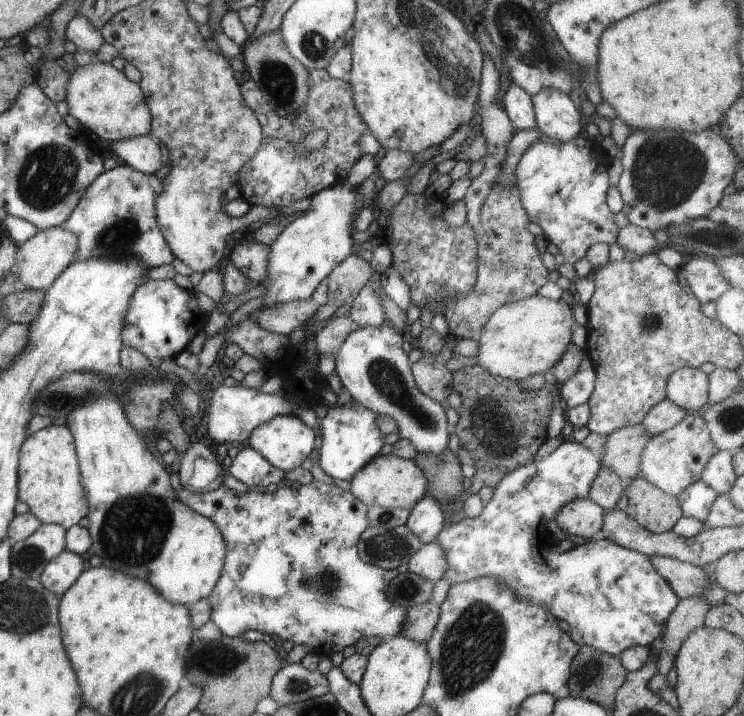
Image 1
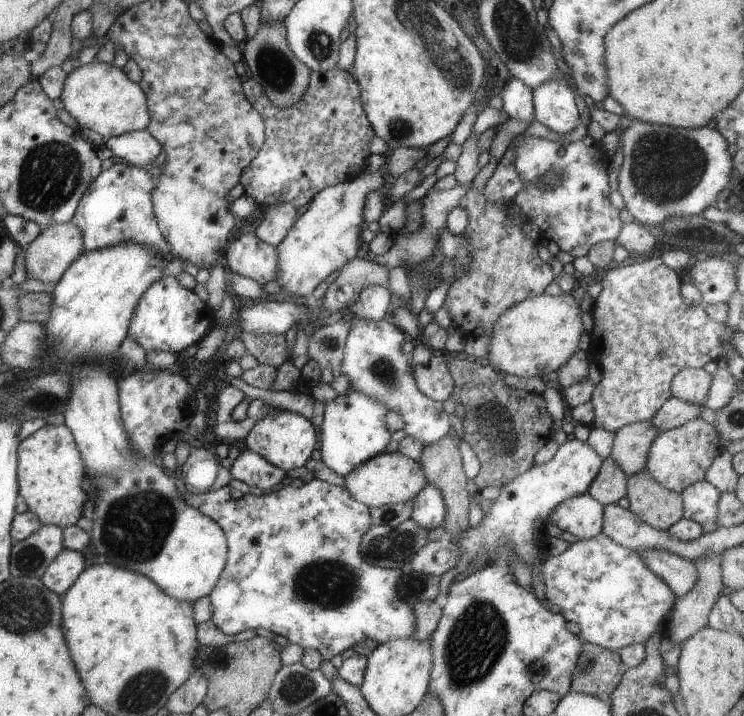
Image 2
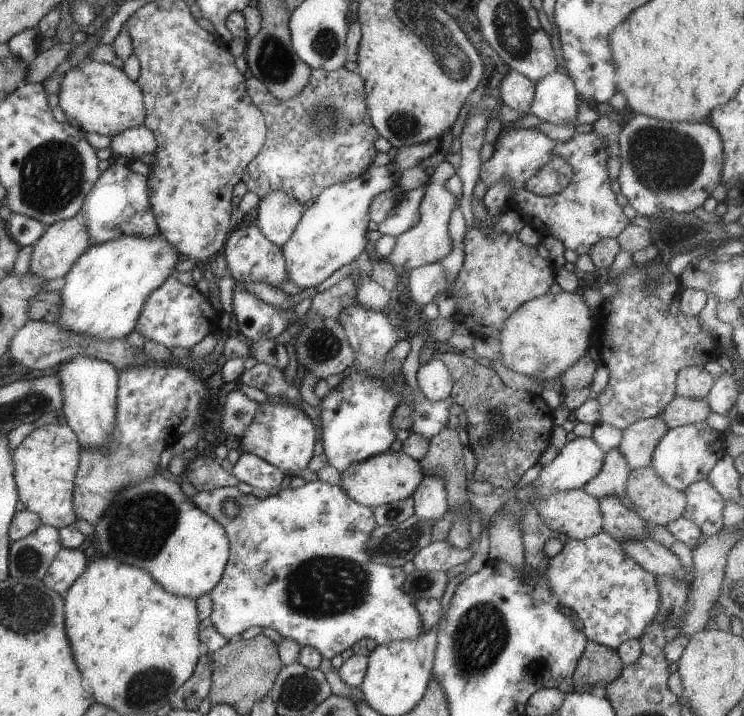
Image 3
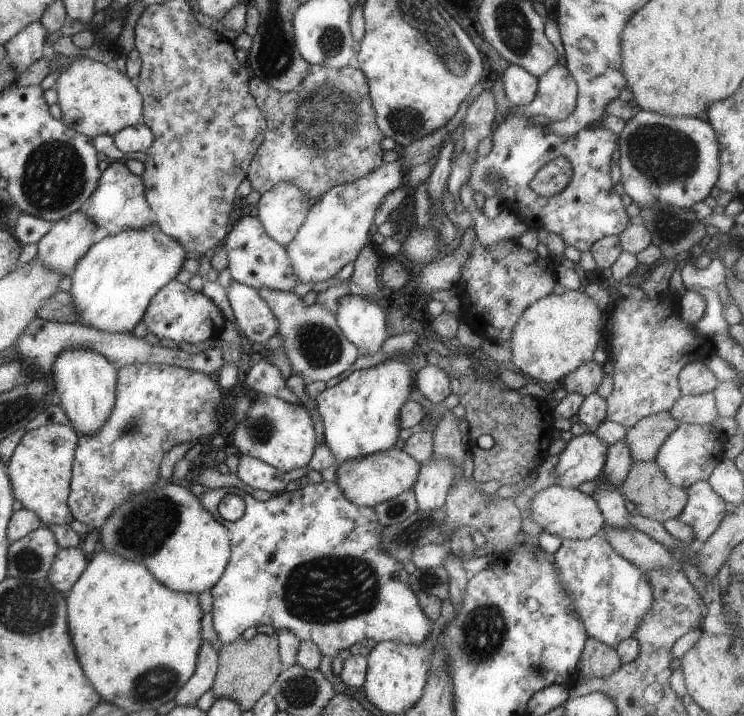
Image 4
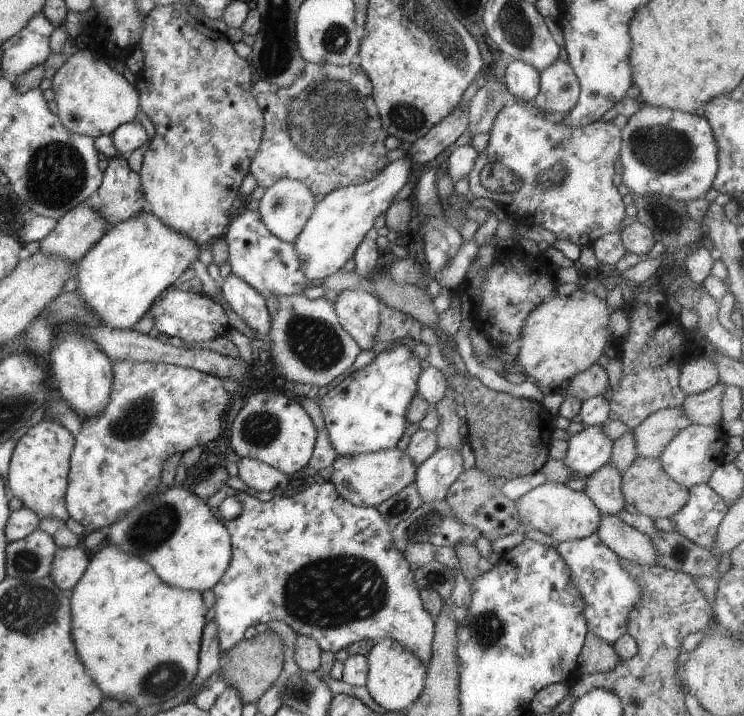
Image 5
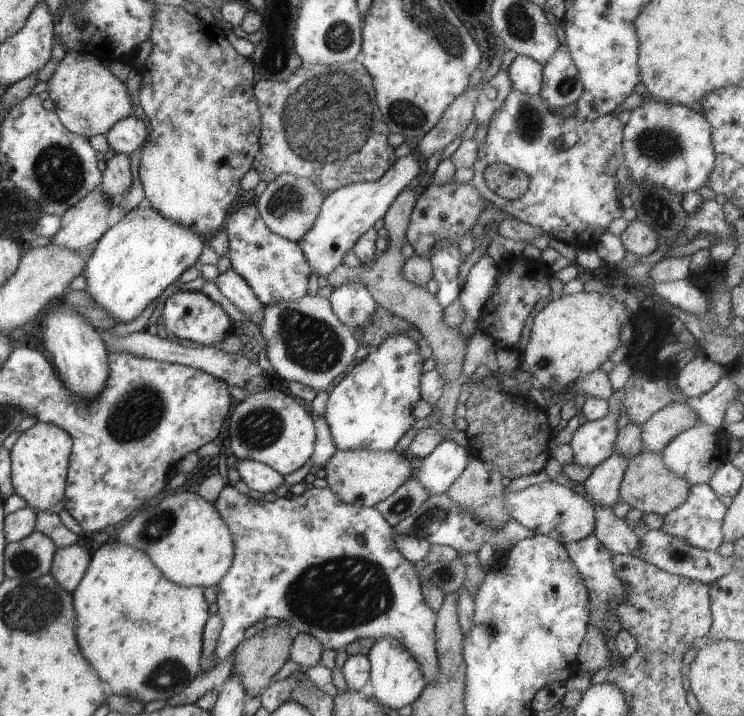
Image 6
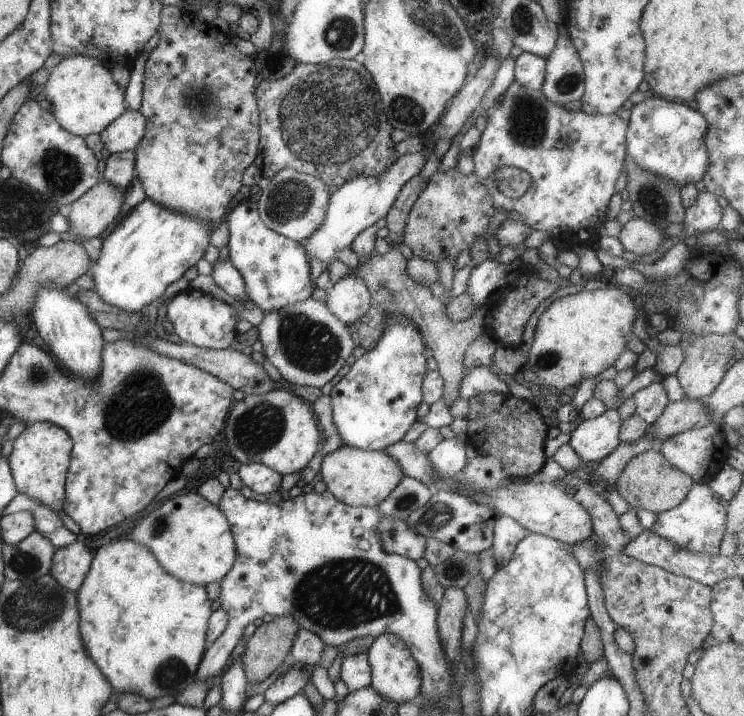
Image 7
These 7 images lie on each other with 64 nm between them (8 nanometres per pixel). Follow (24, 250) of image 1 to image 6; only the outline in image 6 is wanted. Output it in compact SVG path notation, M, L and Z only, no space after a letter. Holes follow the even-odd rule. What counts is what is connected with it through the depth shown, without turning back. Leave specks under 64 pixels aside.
M96 187L61 215L61 228L50 236L50 243L59 244L71 252L84 253L91 242L97 242L107 232L107 217L113 206Z

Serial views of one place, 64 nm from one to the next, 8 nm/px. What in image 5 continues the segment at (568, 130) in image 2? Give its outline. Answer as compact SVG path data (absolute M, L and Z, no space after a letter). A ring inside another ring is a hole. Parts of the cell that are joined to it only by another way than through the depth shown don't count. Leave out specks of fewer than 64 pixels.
M557 58L539 75L539 90L533 97L533 108L544 114L569 112L578 99L579 82L569 62Z

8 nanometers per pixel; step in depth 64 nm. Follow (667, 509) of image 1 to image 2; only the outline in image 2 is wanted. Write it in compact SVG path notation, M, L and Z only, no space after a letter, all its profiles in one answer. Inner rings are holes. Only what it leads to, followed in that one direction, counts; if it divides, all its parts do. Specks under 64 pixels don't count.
M641 469L626 478L625 497L629 501L628 512L658 531L682 517L681 494L657 484L647 470Z

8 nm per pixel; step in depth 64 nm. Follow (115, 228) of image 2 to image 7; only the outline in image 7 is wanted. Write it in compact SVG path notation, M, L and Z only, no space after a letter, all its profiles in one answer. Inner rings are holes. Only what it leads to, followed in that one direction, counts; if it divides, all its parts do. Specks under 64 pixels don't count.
M134 150L106 154L104 170L100 174L100 180L105 180L115 188L125 189L131 182L131 178L135 176L133 171Z

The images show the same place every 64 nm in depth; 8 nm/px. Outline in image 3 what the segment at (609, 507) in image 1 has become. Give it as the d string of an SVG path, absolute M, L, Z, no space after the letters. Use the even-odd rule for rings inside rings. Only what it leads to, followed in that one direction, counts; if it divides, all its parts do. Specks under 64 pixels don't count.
M617 446L604 454L603 466L597 476L581 486L581 490L597 498L603 496L624 496L625 482L629 468Z

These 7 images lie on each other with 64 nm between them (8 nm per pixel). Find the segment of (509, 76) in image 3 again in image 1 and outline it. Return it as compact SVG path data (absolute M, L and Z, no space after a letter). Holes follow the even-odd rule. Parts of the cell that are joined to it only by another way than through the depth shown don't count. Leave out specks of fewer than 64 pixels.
M511 84L501 102L502 110L509 118L514 131L533 129L536 126L532 98L521 91L519 86Z

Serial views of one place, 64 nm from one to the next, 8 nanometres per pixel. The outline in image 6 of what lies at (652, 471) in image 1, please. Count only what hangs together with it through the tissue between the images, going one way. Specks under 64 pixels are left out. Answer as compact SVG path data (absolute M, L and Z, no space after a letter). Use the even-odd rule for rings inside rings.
M699 424L671 438L659 453L663 466L671 474L685 480L689 486L707 483L713 472L727 461L728 439L728 434L721 427Z

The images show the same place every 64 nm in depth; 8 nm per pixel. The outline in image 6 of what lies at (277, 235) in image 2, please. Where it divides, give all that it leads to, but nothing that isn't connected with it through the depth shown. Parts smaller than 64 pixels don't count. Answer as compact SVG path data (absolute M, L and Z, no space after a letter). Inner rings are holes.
M279 174L267 184L265 190L255 198L255 205L265 226L275 234L287 240L297 242L311 228L321 208L326 194L321 192L315 182L291 174Z

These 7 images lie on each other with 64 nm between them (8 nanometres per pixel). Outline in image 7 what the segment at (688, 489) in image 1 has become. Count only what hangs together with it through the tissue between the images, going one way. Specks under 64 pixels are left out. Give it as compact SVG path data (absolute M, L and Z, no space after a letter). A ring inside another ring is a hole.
M707 481L693 483L687 496L679 503L659 512L656 522L651 524L649 532L661 536L665 540L671 540L677 548L683 548L687 552L699 552L705 556L715 556L719 552L719 545L725 534L726 507L724 502L709 490Z

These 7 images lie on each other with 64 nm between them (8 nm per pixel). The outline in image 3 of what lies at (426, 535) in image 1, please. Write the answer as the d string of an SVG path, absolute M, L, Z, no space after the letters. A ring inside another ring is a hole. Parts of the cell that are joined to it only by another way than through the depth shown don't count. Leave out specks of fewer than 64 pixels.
M424 474L411 496L414 502L414 514L417 518L433 520L433 524L448 510L445 484L441 476Z

